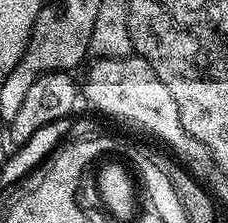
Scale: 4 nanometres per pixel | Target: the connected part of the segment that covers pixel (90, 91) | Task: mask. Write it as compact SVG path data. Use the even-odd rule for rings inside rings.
M139 55L120 56L119 58L97 58L88 65L89 73L85 76L85 84L80 85L79 92L94 108L94 113L102 117L127 119L145 125L145 129L152 129L160 133L165 140L172 141L179 149L190 153L198 153L202 146L199 142L186 139L187 130L183 130L183 122L179 118L179 106L175 106L175 98L171 98L171 90L159 82L159 74L151 70L151 66Z

